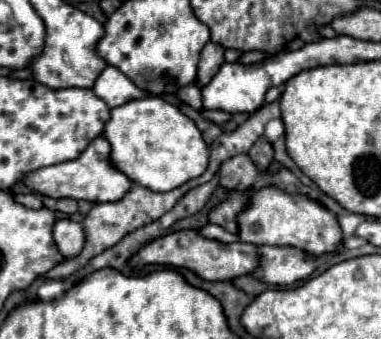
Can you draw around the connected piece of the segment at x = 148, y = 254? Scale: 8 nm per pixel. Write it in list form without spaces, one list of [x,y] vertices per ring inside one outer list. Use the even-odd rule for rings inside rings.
[[[197,229],[167,233],[165,237],[159,237],[151,243],[147,243],[139,253],[137,259],[133,259],[133,267],[143,265],[171,265],[179,269],[191,269],[201,279],[207,281],[229,281],[245,273],[253,273],[259,269],[259,253],[257,247],[251,243],[235,241],[235,243],[219,243],[213,239],[205,239]]]

